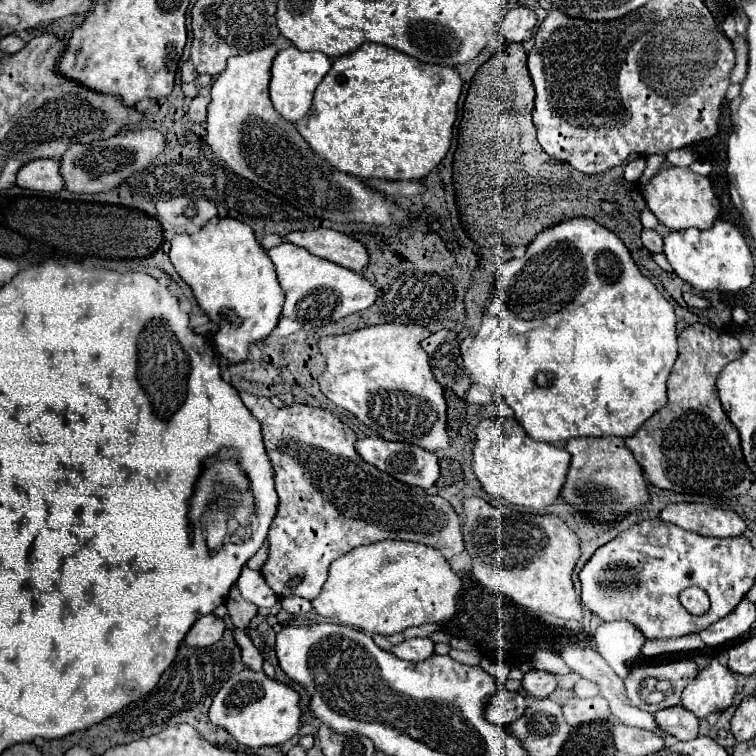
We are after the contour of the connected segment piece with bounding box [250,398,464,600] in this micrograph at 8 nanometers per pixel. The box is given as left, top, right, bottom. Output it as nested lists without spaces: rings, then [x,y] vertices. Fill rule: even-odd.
[[[258,398],[250,412],[262,426],[264,446],[274,468],[274,484],[280,498],[278,512],[268,534],[268,560],[262,568],[262,576],[280,598],[302,596],[306,600],[314,600],[328,578],[328,566],[332,560],[362,544],[372,544],[378,540],[412,540],[438,548],[446,560],[464,550],[460,518],[454,508],[444,498],[430,496],[422,488],[402,484],[394,476],[384,474],[376,466],[364,462],[354,446],[356,434],[328,410],[306,404],[274,408],[268,398]],[[292,578],[300,578],[298,586],[290,586]]]

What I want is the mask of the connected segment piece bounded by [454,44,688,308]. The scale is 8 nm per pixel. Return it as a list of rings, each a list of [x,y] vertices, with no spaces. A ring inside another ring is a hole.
[[[508,44],[502,52],[494,54],[490,60],[486,60],[478,72],[474,74],[470,82],[470,90],[464,102],[464,112],[462,112],[462,122],[460,122],[460,132],[458,132],[458,148],[454,154],[454,188],[456,188],[456,202],[460,210],[460,220],[470,238],[478,244],[484,244],[484,238],[492,234],[492,230],[502,238],[504,244],[508,246],[528,246],[530,240],[544,228],[550,228],[552,224],[558,224],[560,220],[568,218],[592,218],[600,226],[612,230],[630,250],[634,262],[642,268],[646,268],[656,280],[662,282],[666,292],[684,308],[686,302],[682,300],[684,292],[684,282],[672,272],[664,272],[654,260],[648,248],[644,248],[640,240],[642,232],[642,222],[640,222],[640,212],[644,210],[644,198],[638,190],[636,184],[626,182],[622,172],[624,164],[604,172],[604,174],[582,174],[568,166],[566,162],[552,160],[542,146],[536,140],[536,128],[532,124],[532,108],[534,108],[534,86],[528,74],[526,66],[526,50],[522,44]],[[608,200],[614,202],[620,208],[620,214],[606,214],[602,212],[600,204]]]

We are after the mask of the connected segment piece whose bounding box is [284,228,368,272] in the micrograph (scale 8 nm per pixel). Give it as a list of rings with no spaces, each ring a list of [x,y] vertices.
[[[308,228],[300,232],[290,232],[284,236],[284,240],[306,248],[318,258],[336,262],[354,272],[362,272],[368,264],[368,252],[360,242],[330,228]]]

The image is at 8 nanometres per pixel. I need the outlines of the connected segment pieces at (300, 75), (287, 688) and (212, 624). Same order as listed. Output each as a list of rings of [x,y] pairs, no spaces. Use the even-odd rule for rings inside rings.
[[[294,46],[280,50],[270,68],[270,100],[276,112],[288,122],[298,122],[312,106],[312,96],[316,86],[330,70],[330,58],[322,52],[302,52]]]
[[[246,668],[218,690],[208,716],[212,724],[230,732],[242,746],[260,748],[284,744],[300,730],[300,692],[296,692],[290,684],[268,678],[264,672]]]
[[[206,614],[206,616],[200,616],[194,626],[190,628],[190,632],[186,634],[186,644],[188,646],[200,646],[200,648],[208,648],[212,644],[216,644],[222,634],[226,630],[226,624],[222,618],[214,616],[214,614]]]

